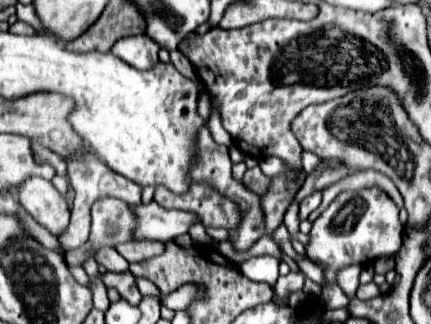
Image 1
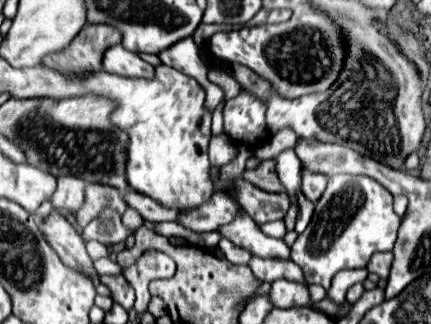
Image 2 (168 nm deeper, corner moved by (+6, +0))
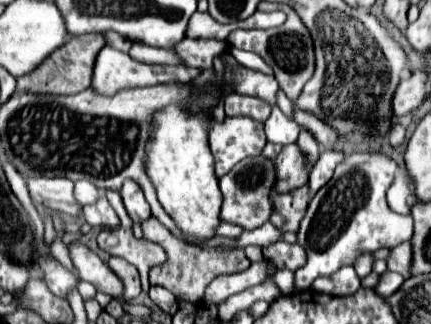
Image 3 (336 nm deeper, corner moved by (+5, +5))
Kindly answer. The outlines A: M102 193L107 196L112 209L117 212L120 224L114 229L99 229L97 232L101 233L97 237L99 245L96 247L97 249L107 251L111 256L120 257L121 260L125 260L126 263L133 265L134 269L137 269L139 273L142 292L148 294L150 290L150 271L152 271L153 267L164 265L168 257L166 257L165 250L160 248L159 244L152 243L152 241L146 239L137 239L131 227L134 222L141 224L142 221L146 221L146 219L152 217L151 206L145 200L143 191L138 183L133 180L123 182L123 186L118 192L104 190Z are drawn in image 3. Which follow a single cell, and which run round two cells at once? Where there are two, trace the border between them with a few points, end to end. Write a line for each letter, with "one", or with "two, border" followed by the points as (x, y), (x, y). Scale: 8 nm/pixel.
A: two, border (118, 191), (126, 213), (134, 221)

